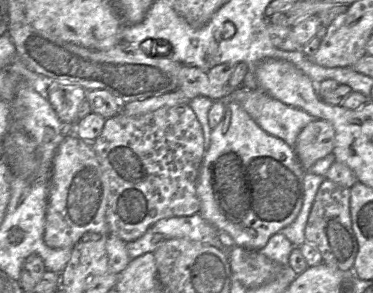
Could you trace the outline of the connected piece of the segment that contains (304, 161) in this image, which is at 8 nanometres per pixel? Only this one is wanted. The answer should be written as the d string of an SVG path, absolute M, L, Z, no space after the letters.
M315 120L300 132L294 151L302 167L309 171L318 160L332 153L334 144L333 125L325 120Z

